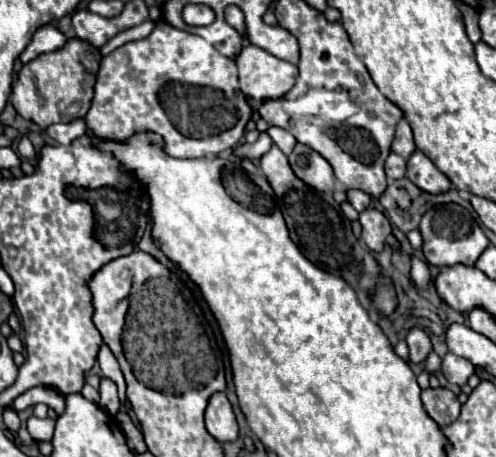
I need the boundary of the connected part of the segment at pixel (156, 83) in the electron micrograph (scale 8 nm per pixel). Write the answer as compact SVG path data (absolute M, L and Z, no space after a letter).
M158 21L146 39L126 43L102 57L94 91L92 107L84 119L94 137L124 143L136 133L158 133L164 139L164 153L176 159L198 159L232 149L246 133L246 125L254 113L240 91L236 61L220 55L206 39L180 31L166 21Z

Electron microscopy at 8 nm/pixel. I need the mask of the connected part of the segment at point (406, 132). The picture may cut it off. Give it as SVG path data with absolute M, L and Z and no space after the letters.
M402 119L396 127L396 137L394 137L394 143L392 143L392 151L402 155L404 159L408 159L416 151L414 139L412 139L412 129L410 129L406 119Z

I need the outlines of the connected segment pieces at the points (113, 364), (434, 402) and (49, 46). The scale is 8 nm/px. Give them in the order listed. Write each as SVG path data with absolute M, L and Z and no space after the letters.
M106 343L100 345L100 351L98 351L98 363L100 363L100 369L102 369L102 375L116 381L118 385L118 394L120 402L123 405L126 401L126 383L122 373L120 373L120 367L118 367L118 361L116 357L112 355L110 347Z
M424 389L422 391L422 403L428 411L428 415L440 425L446 427L460 415L460 401L458 397L448 389Z
M44 25L44 27L40 27L40 29L34 33L30 45L28 45L28 47L24 49L24 53L20 55L20 61L22 61L22 63L30 63L32 59L36 59L36 57L42 55L42 53L50 53L50 51L60 49L66 41L68 41L68 37L62 35L62 33L56 29L56 25Z

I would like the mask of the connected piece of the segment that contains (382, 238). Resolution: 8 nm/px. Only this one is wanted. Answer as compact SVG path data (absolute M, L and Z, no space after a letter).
M364 209L360 213L360 225L364 243L374 253L380 253L386 245L386 237L390 235L390 221L386 219L386 215L378 209Z

